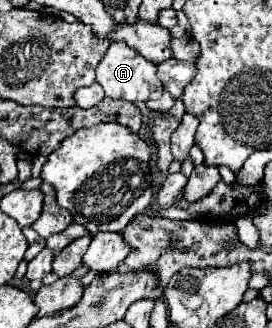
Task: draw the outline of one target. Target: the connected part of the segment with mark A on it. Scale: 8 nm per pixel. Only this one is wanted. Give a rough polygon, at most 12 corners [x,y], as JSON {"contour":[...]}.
{"contour":[[111,42],[97,66],[109,98],[157,100],[157,64]]}

